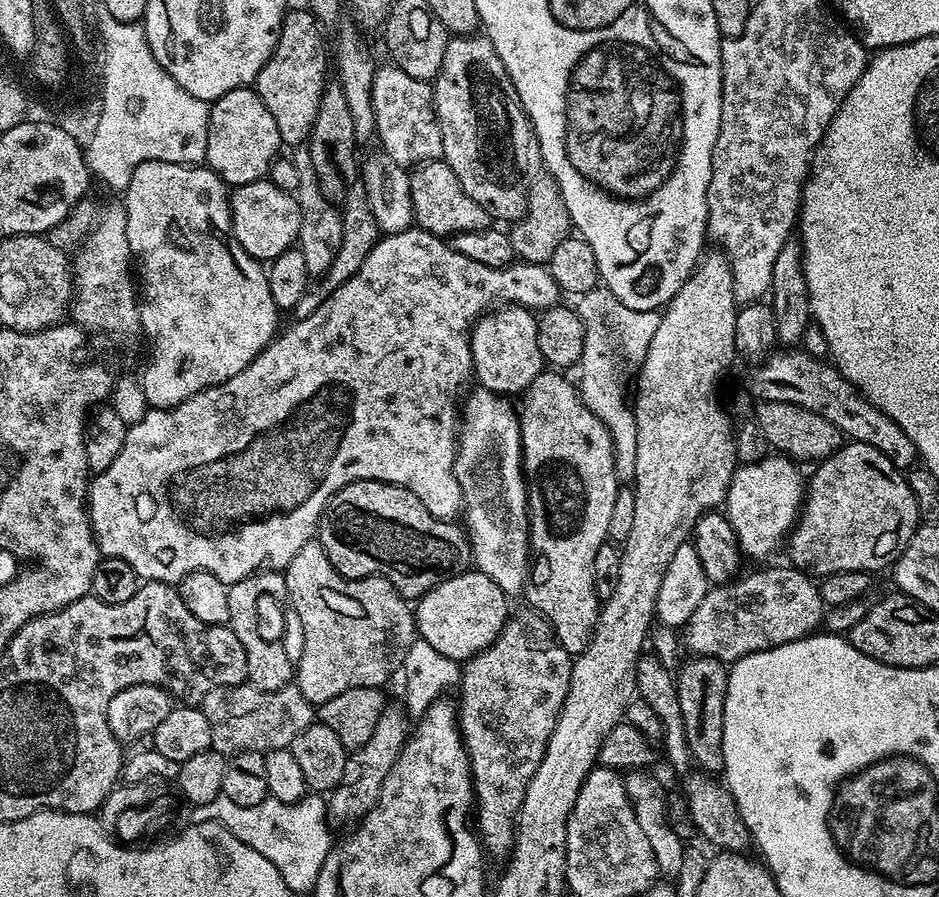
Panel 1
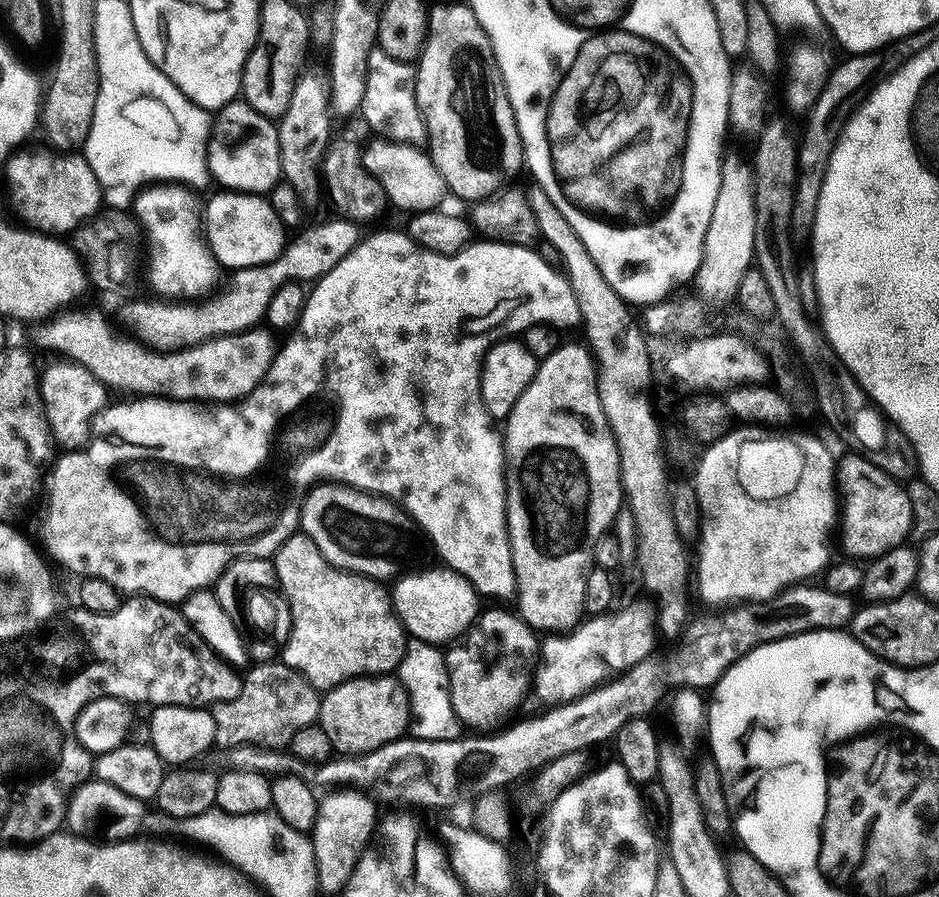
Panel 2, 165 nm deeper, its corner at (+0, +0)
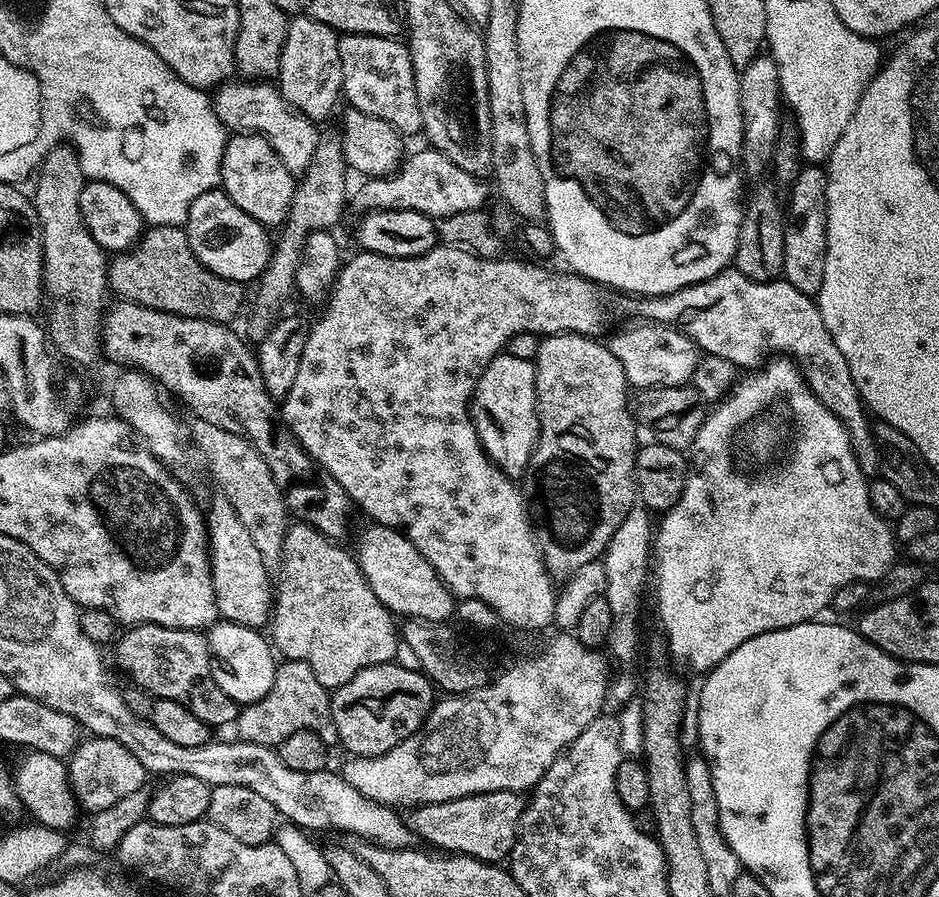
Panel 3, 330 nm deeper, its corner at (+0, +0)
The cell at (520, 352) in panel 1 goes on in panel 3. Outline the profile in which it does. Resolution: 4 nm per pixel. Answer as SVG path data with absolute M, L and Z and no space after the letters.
M495 356L478 378L470 405L472 425L485 454L510 478L523 477L540 436L536 417L536 365L526 358Z

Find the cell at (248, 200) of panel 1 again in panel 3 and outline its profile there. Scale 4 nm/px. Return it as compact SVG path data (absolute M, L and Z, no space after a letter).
M222 190L203 192L198 194L198 198L194 198L190 206L186 231L194 254L211 272L227 280L236 280L243 285L247 285L248 280L259 281L272 257L273 241L270 236L268 240L269 229L254 218L250 218L250 214L246 214L246 210L239 208Z

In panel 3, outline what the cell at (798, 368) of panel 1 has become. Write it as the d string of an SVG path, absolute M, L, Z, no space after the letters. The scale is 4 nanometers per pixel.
M636 323L640 324L614 333L612 340L607 341L607 346L614 358L618 358L629 385L636 390L658 386L685 387L691 381L702 355L696 343L677 328L670 328L666 324Z

